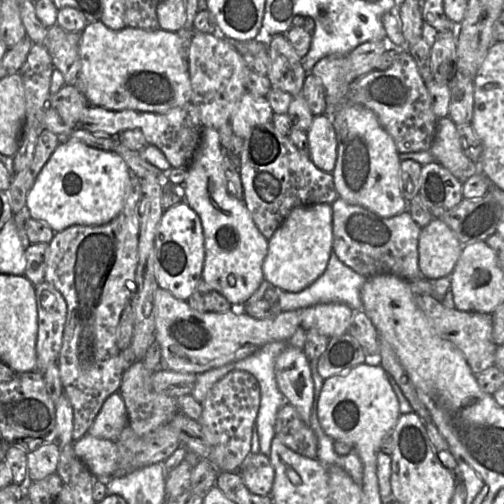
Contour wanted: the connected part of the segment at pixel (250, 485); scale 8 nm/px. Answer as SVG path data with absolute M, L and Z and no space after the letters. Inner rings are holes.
M260 452L249 454L241 464L238 473L250 492L260 496L271 496L275 469L269 456Z

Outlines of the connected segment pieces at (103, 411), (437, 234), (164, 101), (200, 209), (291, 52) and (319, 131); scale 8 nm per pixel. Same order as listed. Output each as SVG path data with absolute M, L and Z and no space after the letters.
M119 393L111 394L103 403L88 434L106 440L116 441L128 424L128 414Z
M433 218L422 228L418 241L418 262L422 277L436 280L450 276L459 260L462 247L445 222Z
M101 20L87 23L78 44L81 60L80 74L85 83L84 95L92 106L108 110L137 110L165 113L191 102L192 87L189 75L187 46L176 32L163 29L143 30L126 26L121 30L108 28Z
M205 127L199 148L188 166L188 175L183 186L185 201L198 214L203 228L205 261L202 280L223 295L233 307L239 308L245 304L264 280L263 262L268 252L268 240L258 230L243 200L235 198L227 191L221 148L218 131Z
M277 34L268 45L270 69L268 79L272 87L291 94L301 95L307 76L302 59L285 34Z
M326 114L314 116L307 132L309 156L320 170L332 173L337 160L337 136L331 117Z

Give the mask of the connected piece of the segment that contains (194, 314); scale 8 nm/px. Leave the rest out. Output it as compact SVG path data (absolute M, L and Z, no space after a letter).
M159 287L155 293L155 338L161 348L160 369L201 374L242 360L268 343L288 341L298 329L316 329L329 338L340 336L348 332L354 312L339 302L281 312L272 319L256 319L233 308L224 313L199 312Z

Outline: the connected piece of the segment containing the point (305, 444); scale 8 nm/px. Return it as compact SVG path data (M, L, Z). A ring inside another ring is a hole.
M289 402L278 411L275 432L283 444L297 454L317 459L318 437Z

